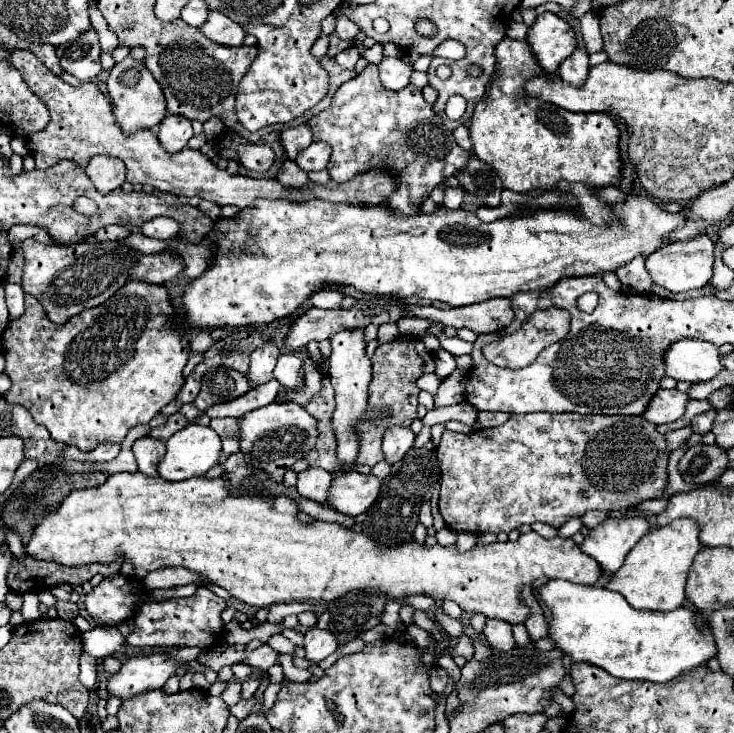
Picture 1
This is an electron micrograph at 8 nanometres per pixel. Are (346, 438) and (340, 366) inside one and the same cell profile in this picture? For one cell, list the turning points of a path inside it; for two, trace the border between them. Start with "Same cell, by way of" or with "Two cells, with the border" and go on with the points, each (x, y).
Same cell, by way of (348, 402)

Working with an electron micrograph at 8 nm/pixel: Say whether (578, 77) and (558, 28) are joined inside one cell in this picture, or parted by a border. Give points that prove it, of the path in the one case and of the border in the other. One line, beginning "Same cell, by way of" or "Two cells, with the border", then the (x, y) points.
Two cells, with the border (557, 73), (558, 69), (560, 68), (560, 65), (569, 56), (571, 56), (571, 54), (573, 54), (573, 52), (578, 48)

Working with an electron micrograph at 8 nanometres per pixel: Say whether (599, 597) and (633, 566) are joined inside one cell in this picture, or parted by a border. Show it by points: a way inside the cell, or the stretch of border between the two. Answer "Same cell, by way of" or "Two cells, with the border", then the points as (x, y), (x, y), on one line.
Two cells, with the border (601, 583), (602, 587), (607, 588), (607, 590), (618, 592), (621, 596), (624, 596), (625, 600), (637, 610), (670, 612), (683, 605)

